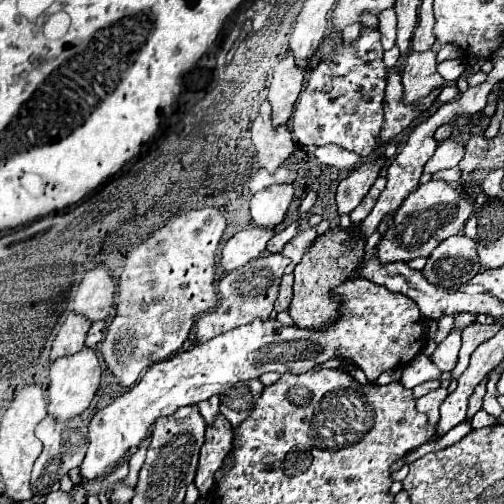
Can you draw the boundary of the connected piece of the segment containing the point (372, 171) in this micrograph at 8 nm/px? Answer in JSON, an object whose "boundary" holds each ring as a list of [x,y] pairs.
{"boundary":[[[384,156],[364,162],[356,170],[352,170],[348,178],[344,178],[338,184],[338,192],[336,192],[338,214],[350,214],[360,204],[360,200],[372,188],[374,180],[380,176],[380,170],[384,164],[386,164]]]}

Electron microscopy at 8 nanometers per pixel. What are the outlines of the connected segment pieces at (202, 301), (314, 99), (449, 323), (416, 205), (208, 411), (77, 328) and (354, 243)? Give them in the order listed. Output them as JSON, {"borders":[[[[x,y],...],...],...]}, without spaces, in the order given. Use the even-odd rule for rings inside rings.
{"borders":[[[[216,208],[192,210],[188,214],[178,214],[166,220],[154,234],[150,234],[132,254],[126,258],[126,266],[122,270],[118,282],[118,296],[114,316],[108,320],[106,338],[98,344],[100,354],[110,368],[110,372],[120,380],[124,388],[134,386],[142,372],[154,362],[162,362],[176,354],[184,340],[188,338],[194,322],[204,312],[212,310],[218,304],[218,292],[214,286],[216,280],[216,248],[222,240],[226,228],[226,220]]],[[[362,28],[356,42],[340,42],[336,50],[310,72],[308,86],[298,96],[292,114],[292,134],[300,146],[336,144],[362,158],[382,150],[376,144],[384,124],[382,100],[386,66],[382,54],[380,32],[376,28]]],[[[442,316],[442,320],[438,320],[438,332],[434,334],[432,340],[434,340],[436,344],[440,344],[440,342],[450,334],[452,326],[454,326],[454,318],[450,318],[450,316]]],[[[430,180],[426,184],[420,184],[404,202],[402,206],[396,210],[394,220],[390,224],[390,232],[386,232],[386,236],[380,240],[378,244],[378,260],[382,260],[382,264],[386,262],[410,262],[418,256],[430,256],[430,252],[446,238],[460,234],[464,230],[466,220],[472,216],[476,200],[460,194],[460,190],[456,186],[450,186],[446,182],[436,182]]],[[[212,396],[210,400],[204,400],[202,404],[198,404],[198,410],[208,424],[218,416],[218,412],[220,412],[218,406],[220,406],[220,396]]],[[[70,314],[66,318],[66,322],[62,324],[56,340],[54,340],[54,346],[52,346],[52,352],[50,352],[50,358],[56,360],[60,356],[70,356],[78,350],[84,348],[84,338],[90,330],[92,322],[86,320],[86,316],[78,316],[78,314]]],[[[350,224],[350,228],[342,230],[336,226],[330,228],[322,236],[310,244],[310,252],[302,256],[300,264],[294,268],[294,300],[290,304],[290,316],[294,318],[294,324],[300,328],[328,328],[334,320],[334,314],[338,314],[338,304],[332,298],[332,290],[346,282],[354,268],[362,264],[364,258],[364,238],[358,236],[352,238],[356,232],[356,224]],[[330,304],[330,306],[328,306]]]]}

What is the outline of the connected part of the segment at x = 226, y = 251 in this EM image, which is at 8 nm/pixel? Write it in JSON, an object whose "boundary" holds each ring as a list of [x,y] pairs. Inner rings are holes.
{"boundary":[[[252,226],[252,228],[246,228],[246,230],[234,234],[222,248],[220,266],[226,272],[232,272],[232,270],[248,264],[250,260],[258,258],[264,252],[264,248],[272,236],[274,236],[274,230],[258,228],[258,226]]]}

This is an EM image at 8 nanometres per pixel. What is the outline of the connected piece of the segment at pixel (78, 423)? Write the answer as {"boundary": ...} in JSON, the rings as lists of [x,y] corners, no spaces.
{"boundary":[[[46,416],[38,426],[36,426],[36,438],[44,444],[42,454],[38,456],[38,460],[34,462],[34,470],[32,470],[32,492],[34,494],[48,494],[60,488],[60,480],[62,476],[66,476],[72,468],[78,468],[86,456],[86,448],[88,448],[88,428],[84,426],[82,418],[76,416],[74,420],[68,422],[58,422],[54,420],[54,416]]]}

